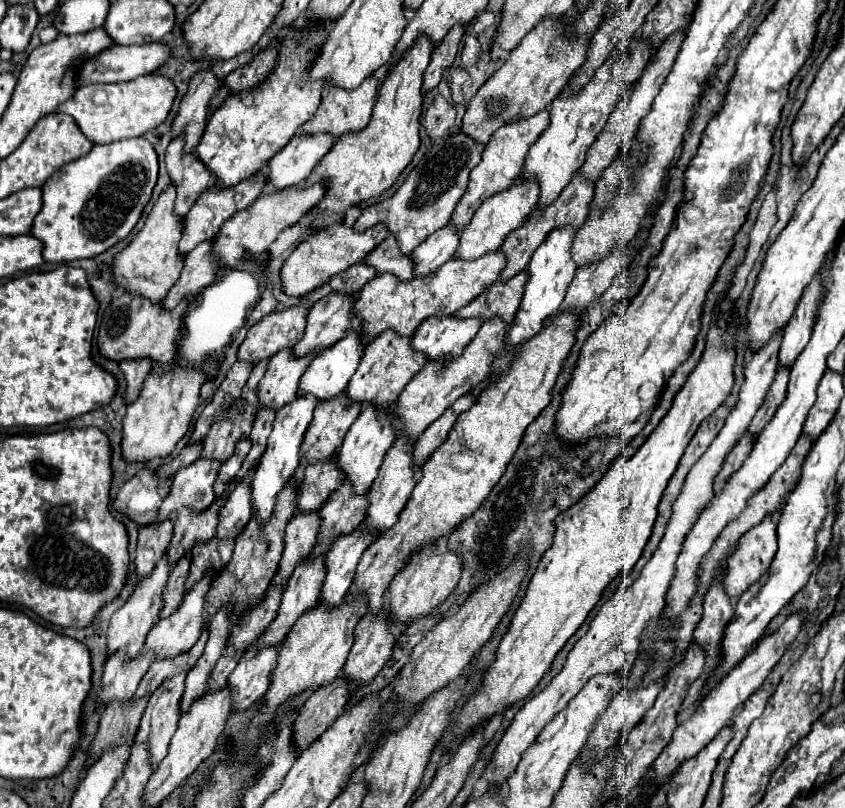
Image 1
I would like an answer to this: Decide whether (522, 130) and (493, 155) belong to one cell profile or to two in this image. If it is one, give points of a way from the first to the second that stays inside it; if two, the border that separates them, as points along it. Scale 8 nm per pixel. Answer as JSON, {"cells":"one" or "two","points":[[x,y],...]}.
{"cells":"one","points":[[514,128],[511,144],[498,148]]}

